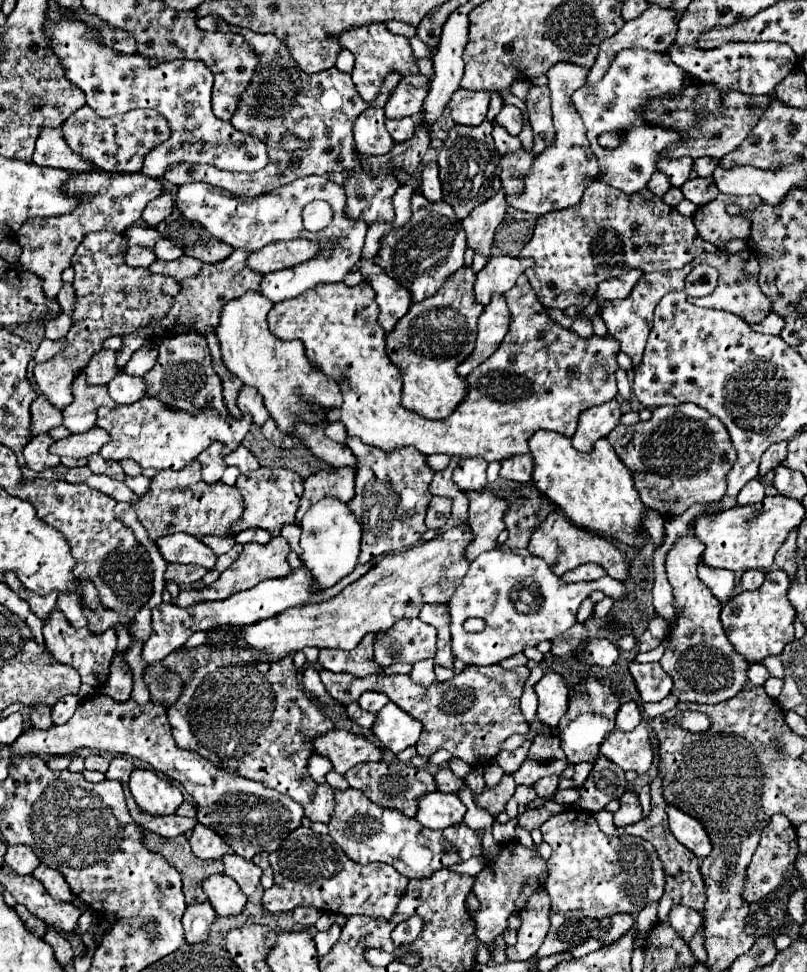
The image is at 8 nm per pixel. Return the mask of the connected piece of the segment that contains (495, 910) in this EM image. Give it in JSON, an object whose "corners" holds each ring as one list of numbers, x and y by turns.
{"corners":[[508,842,500,848,500,854,496,860,492,860,478,876,476,876,476,884,474,884,474,894,480,900,480,910,472,914,474,922,476,922,476,930,478,930,478,938,486,944,494,942,496,936,506,932,506,924,508,918,512,914,518,914,524,906,526,900,540,888,540,872,546,870,546,862,540,858,540,854,536,854,536,846,534,848,524,848,518,842]]}

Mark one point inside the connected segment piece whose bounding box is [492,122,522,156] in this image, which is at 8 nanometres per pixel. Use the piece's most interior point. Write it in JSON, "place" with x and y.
{"place":[505,144]}

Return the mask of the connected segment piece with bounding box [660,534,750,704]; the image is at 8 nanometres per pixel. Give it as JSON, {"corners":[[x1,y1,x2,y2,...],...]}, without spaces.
{"corners":[[688,534,676,540,666,554,666,572,674,588,674,604,680,618,672,626,672,640,660,664,672,676,672,694,680,702,720,704,734,698,744,688,744,682,748,680,746,670,750,664,742,654,736,654,720,622,720,604,696,574,698,558,702,552,704,544]]}

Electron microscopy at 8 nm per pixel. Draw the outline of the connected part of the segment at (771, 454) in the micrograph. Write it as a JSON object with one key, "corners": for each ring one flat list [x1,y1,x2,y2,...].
{"corners":[[778,442,776,446,770,446,764,452,764,458,762,458,762,464,760,464,760,476,774,470,776,466,780,466,786,460,786,444,788,442]]}

